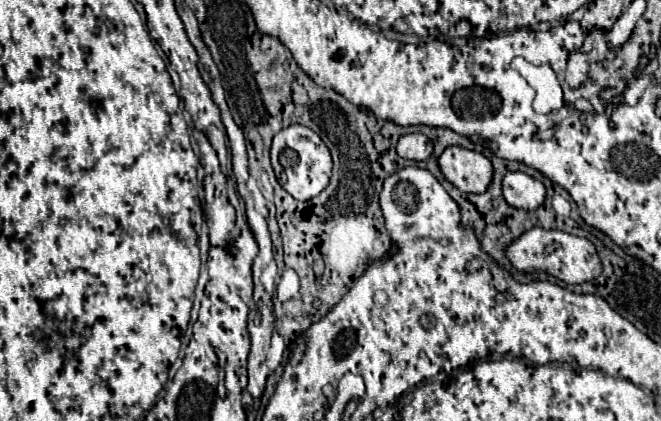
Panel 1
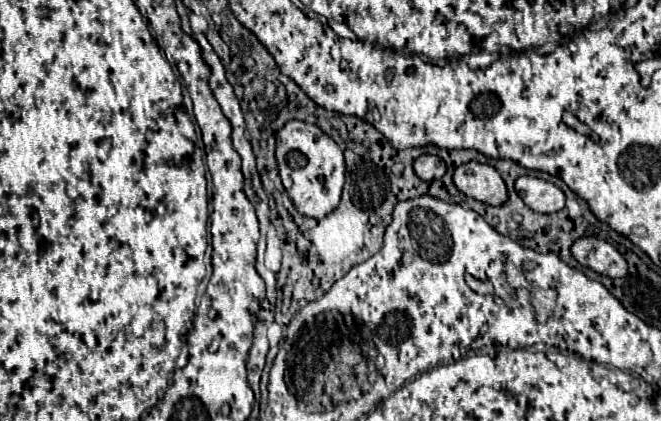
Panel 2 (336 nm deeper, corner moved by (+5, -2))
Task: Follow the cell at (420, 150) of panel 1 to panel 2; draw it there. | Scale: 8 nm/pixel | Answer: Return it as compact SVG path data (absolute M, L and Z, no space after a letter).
M423 154L419 156L415 162L413 162L413 170L415 174L429 182L429 180L435 180L435 178L441 178L445 174L445 162L439 158L439 156L433 156L433 154Z

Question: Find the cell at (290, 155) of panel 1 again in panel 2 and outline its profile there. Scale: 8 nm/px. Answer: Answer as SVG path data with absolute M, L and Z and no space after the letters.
M301 120L287 122L277 132L277 166L283 186L299 214L323 218L337 208L345 182L345 160L339 146L319 126Z

